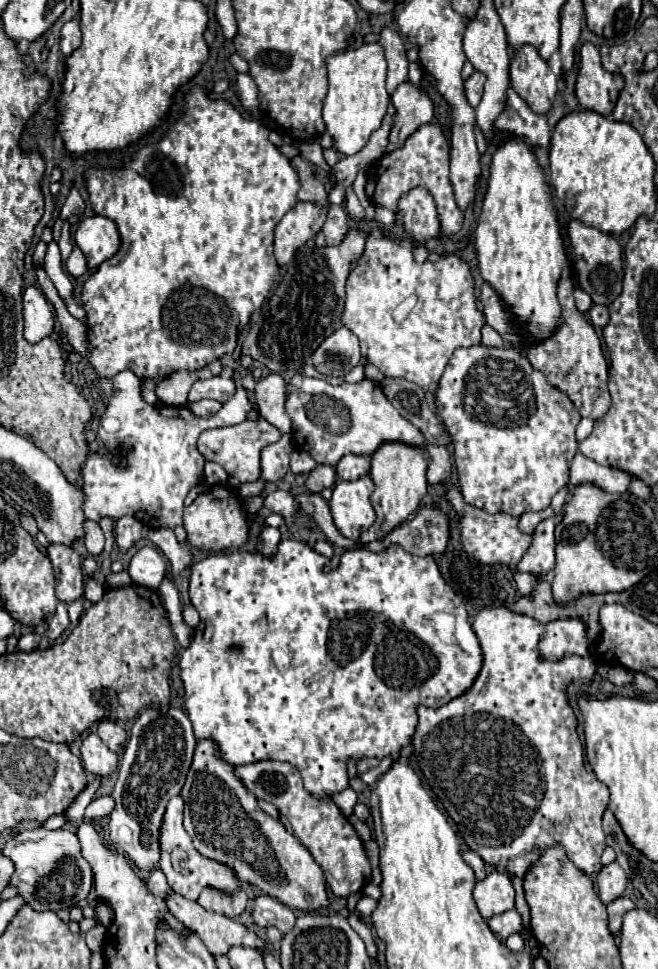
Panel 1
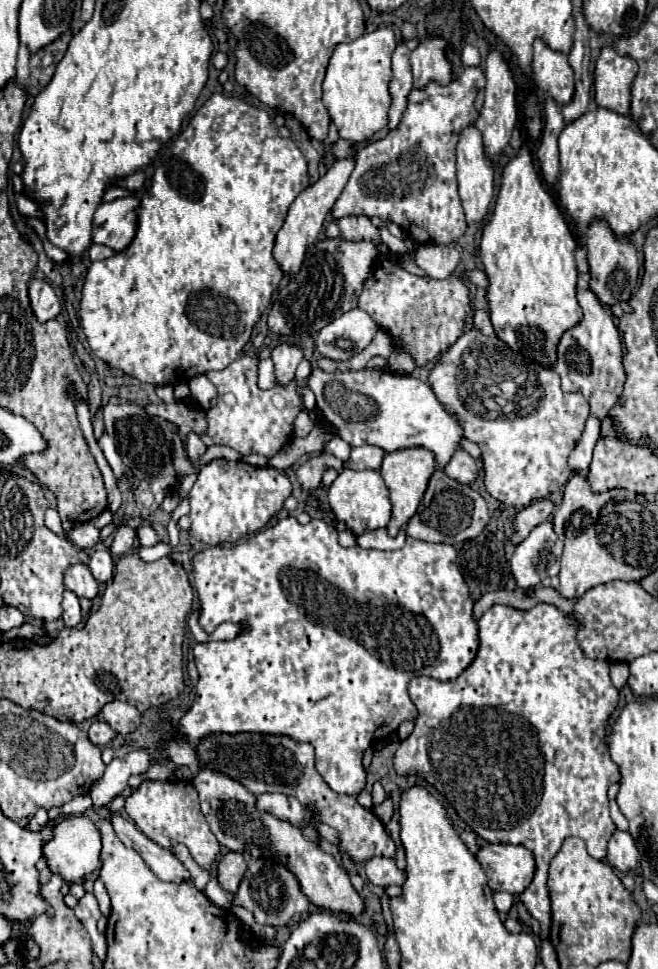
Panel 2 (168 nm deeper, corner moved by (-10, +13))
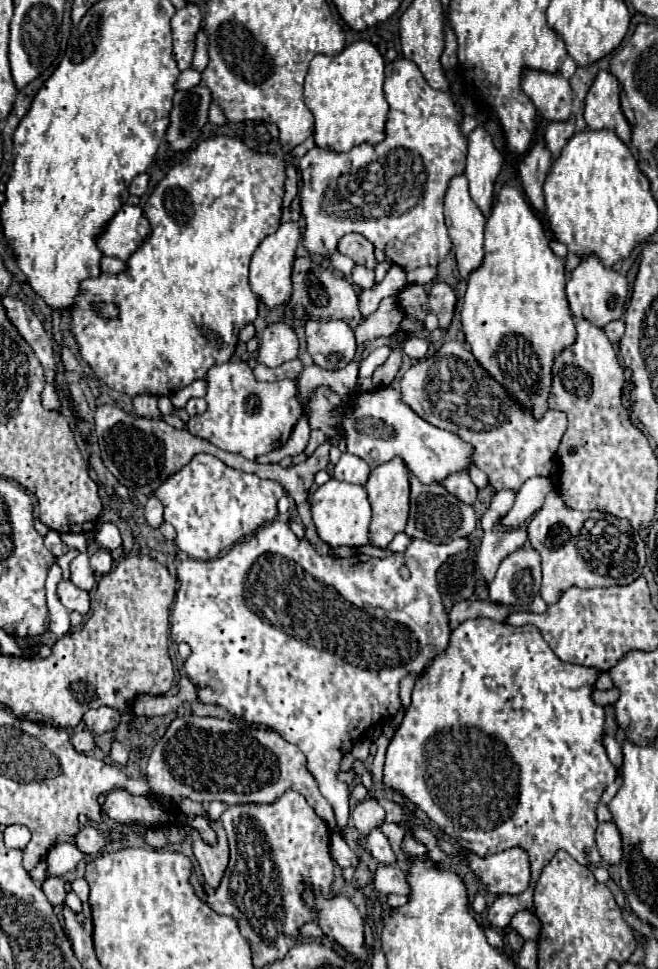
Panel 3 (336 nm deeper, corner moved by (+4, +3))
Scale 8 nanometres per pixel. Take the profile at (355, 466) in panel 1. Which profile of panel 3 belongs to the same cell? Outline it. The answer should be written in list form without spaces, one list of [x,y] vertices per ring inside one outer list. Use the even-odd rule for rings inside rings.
[[[343,453],[341,459],[339,459],[339,463],[335,465],[333,477],[339,479],[339,481],[365,485],[367,477],[369,477],[369,471],[371,471],[371,467],[363,459],[359,459],[355,455],[349,455],[349,453]]]

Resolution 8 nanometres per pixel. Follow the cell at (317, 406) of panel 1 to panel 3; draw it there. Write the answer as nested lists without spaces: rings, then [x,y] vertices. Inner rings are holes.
[[[383,387],[373,393],[357,393],[353,405],[337,415],[339,435],[345,435],[347,453],[361,457],[369,467],[401,457],[409,471],[421,483],[443,483],[443,479],[453,471],[465,471],[471,463],[471,447],[457,435],[433,427],[421,419],[407,403],[401,401],[401,391]]]

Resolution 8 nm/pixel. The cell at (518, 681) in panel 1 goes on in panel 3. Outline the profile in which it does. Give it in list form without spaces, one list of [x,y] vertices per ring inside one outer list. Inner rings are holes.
[[[469,619],[461,623],[453,631],[453,639],[449,643],[449,651],[441,655],[441,659],[433,659],[433,667],[429,667],[429,675],[423,675],[421,679],[415,681],[413,687],[413,701],[411,707],[407,709],[403,723],[395,731],[389,749],[387,749],[387,759],[385,759],[385,773],[383,773],[383,785],[403,793],[411,803],[415,803],[435,825],[439,825],[453,843],[459,843],[463,849],[473,851],[473,853],[501,853],[509,847],[523,847],[529,855],[531,863],[531,883],[527,891],[519,895],[501,895],[495,899],[495,903],[487,909],[487,917],[493,929],[501,931],[505,929],[515,913],[531,909],[533,907],[533,887],[535,881],[541,873],[541,869],[553,859],[557,849],[565,849],[575,861],[595,867],[595,863],[601,861],[595,845],[595,829],[597,829],[597,819],[595,819],[595,809],[599,805],[599,797],[605,791],[609,783],[615,781],[617,769],[609,761],[605,747],[603,747],[603,729],[605,729],[605,707],[597,705],[593,701],[593,685],[599,677],[599,671],[591,667],[579,667],[579,665],[569,665],[563,663],[561,659],[555,657],[551,647],[545,643],[541,637],[541,631],[535,625],[523,625],[523,627],[513,627],[509,623],[497,623],[493,619]]]

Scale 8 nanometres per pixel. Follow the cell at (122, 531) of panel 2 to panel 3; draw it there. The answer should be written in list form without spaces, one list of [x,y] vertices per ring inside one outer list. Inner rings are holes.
[[[97,549],[93,555],[91,555],[91,567],[95,573],[109,573],[111,567],[113,567],[113,559],[111,559],[111,553],[107,549]]]

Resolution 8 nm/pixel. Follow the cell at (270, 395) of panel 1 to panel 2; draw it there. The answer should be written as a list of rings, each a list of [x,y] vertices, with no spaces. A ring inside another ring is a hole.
[[[279,343],[277,347],[271,349],[271,359],[275,363],[275,375],[277,375],[277,383],[285,385],[295,377],[295,369],[303,359],[303,351],[297,345],[287,345],[287,343]]]

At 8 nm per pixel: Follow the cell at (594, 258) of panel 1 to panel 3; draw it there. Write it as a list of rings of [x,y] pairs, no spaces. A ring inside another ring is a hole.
[[[593,253],[585,255],[581,259],[581,263],[573,269],[571,279],[567,281],[567,299],[569,299],[569,307],[571,307],[573,315],[585,317],[587,321],[591,321],[597,327],[605,327],[607,323],[611,323],[623,315],[627,295],[629,295],[627,279],[621,273],[605,267],[601,263],[601,259]]]

